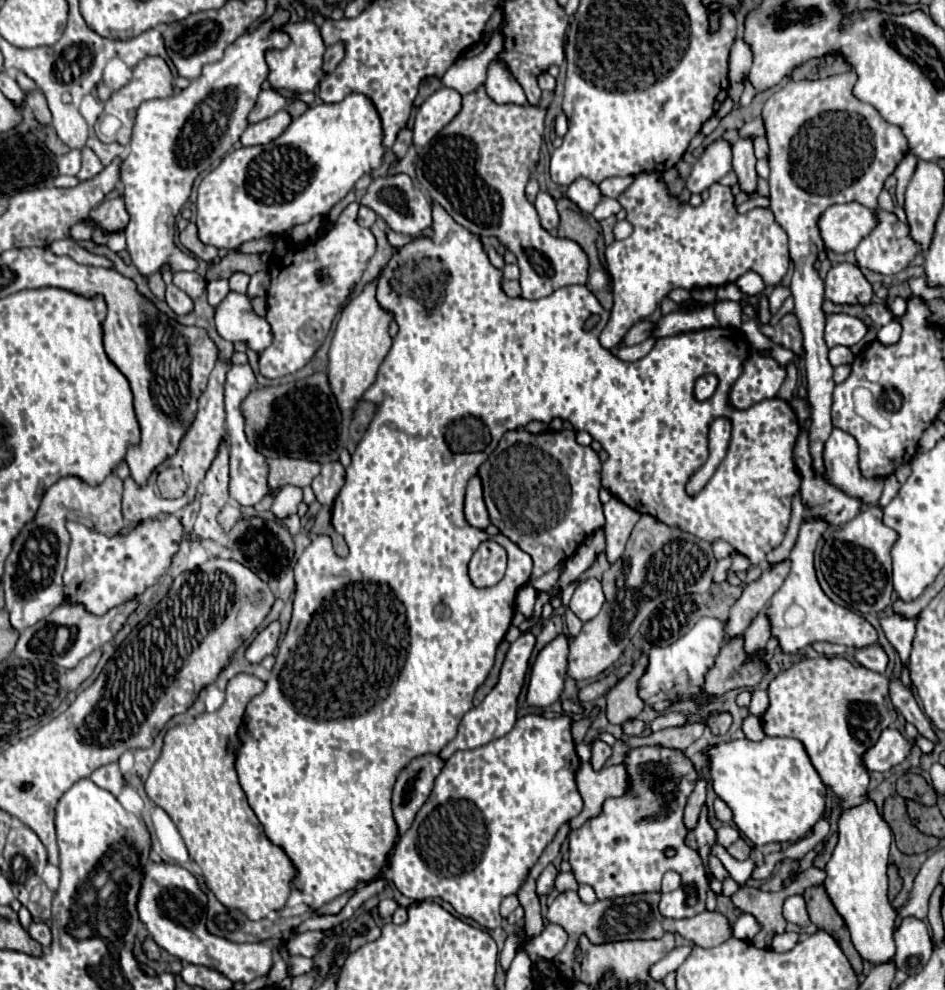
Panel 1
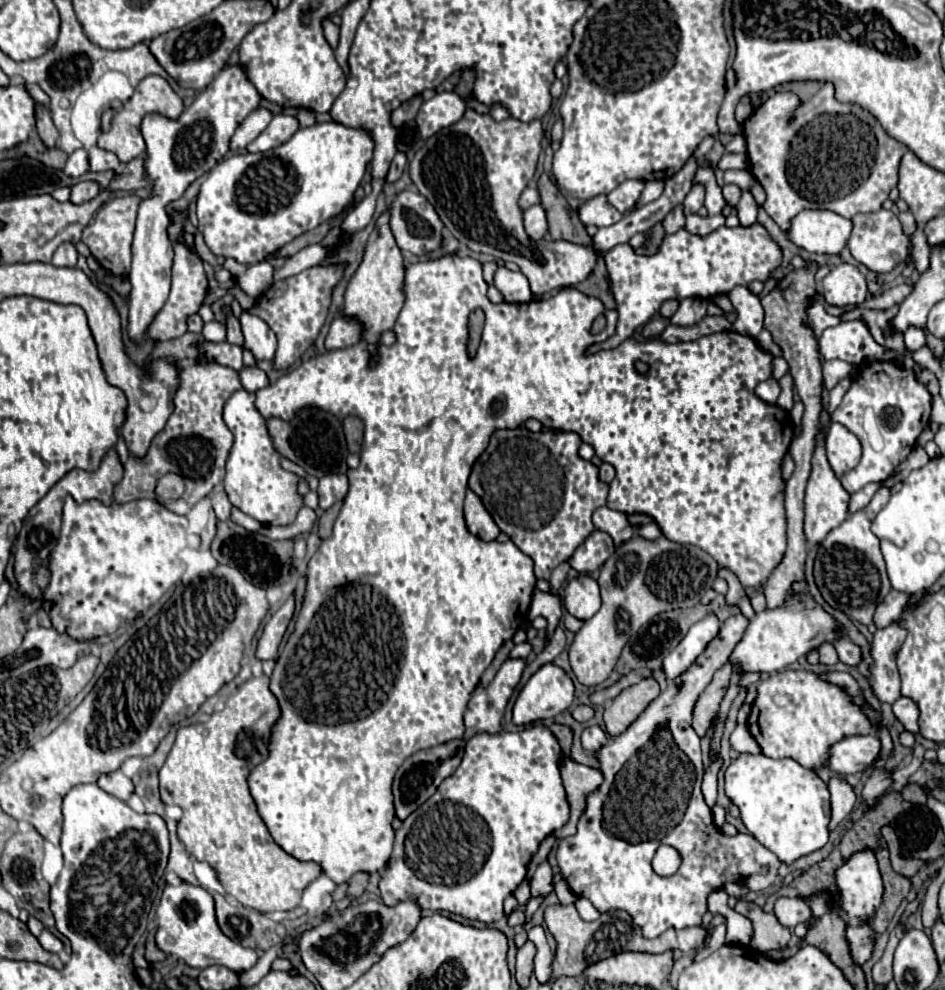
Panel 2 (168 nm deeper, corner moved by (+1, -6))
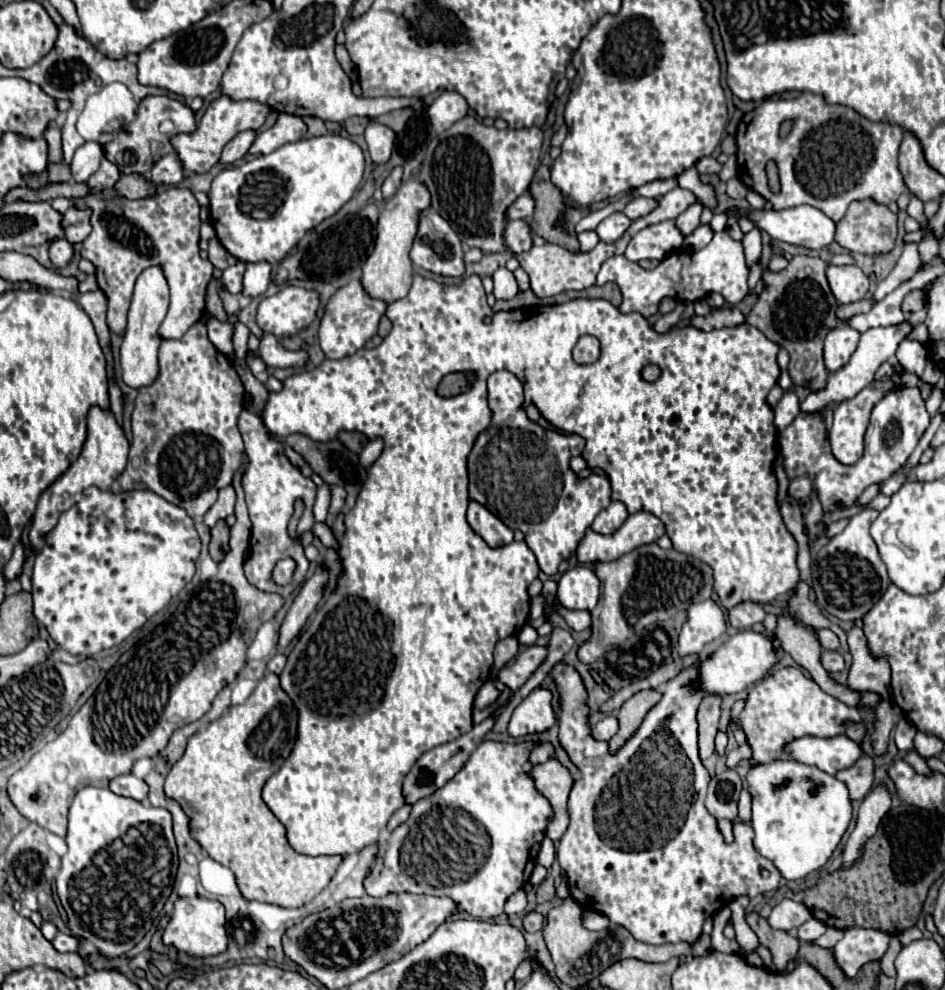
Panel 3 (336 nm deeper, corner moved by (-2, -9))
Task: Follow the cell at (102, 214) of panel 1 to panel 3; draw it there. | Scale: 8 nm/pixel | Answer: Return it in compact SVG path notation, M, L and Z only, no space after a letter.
M103 159L97 173L93 173L93 177L89 177L89 181L87 181L89 193L85 197L73 199L73 205L91 209L91 219L89 219L91 233L83 241L81 257L89 259L95 265L99 289L107 297L109 331L121 336L124 335L127 326L127 313L138 276L137 269L139 269L140 275L147 267L161 267L161 271L165 273L165 279L169 283L171 303L169 303L167 317L163 319L163 323L159 327L159 335L161 335L161 339L179 339L179 337L183 337L183 333L191 325L195 325L203 317L203 313L205 313L205 289L207 289L207 283L211 281L211 275L213 275L213 265L199 257L199 225L201 225L199 203L197 203L195 195L185 187L169 187L169 189L163 189L157 197L131 201L131 199L125 199L117 193L115 185L117 185L119 177L121 177L119 169L111 161Z

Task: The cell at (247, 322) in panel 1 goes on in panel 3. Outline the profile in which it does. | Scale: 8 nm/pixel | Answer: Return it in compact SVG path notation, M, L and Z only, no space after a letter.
M271 333L263 335L259 351L261 351L261 359L269 367L281 367L281 369L299 367L299 369L303 369L307 365L307 361L309 361L309 353L307 351L303 351L303 349L301 351L289 351Z

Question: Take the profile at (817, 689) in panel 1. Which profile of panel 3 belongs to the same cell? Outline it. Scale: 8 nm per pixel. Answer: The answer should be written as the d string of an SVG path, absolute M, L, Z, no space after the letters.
M781 667L755 683L745 699L743 711L729 721L729 727L741 729L747 735L747 743L753 749L757 763L771 763L781 753L785 743L803 735L835 737L843 733L847 721L859 721L861 713L855 707L847 707L835 697L827 695L811 677L805 677L797 667Z

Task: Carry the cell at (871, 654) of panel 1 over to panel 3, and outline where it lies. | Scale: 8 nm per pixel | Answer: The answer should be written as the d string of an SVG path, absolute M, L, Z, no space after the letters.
M819 629L819 631L817 631L817 639L819 639L819 643L821 643L823 649L839 651L839 639L837 639L837 635L835 635L833 631L829 631L829 629Z

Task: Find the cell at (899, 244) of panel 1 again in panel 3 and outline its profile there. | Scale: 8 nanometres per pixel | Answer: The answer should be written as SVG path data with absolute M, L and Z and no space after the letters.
M873 199L853 201L841 221L837 221L835 241L851 253L873 255L873 253L887 253L893 249L897 237L897 215L889 211L887 205L877 205Z

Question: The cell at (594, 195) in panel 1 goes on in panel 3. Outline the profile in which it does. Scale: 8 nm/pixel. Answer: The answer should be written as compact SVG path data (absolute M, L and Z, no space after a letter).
M613 213L605 221L599 223L597 235L599 235L601 241L613 243L613 241L617 241L617 239L623 237L623 233L625 233L625 229L629 229L629 225L631 225L629 217L625 217L623 213Z

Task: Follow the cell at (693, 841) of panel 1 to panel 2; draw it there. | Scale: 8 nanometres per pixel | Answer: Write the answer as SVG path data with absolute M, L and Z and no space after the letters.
M716 760L714 764L708 766L708 772L704 774L704 782L702 782L702 794L704 794L704 802L712 808L716 804L716 774L718 768L722 766L722 760Z

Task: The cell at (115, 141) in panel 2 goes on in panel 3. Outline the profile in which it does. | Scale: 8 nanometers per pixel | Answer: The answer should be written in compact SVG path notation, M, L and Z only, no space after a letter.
M159 95L159 97L145 97L141 103L139 103L139 109L137 109L137 117L135 121L123 125L123 129L115 135L115 139L111 143L107 143L103 147L105 151L105 157L117 165L117 169L123 173L123 175L131 175L131 173L149 173L149 169L155 165L155 161L159 161L161 157L169 155L173 151L173 145L171 145L171 137L173 135L163 135L159 131L159 125L161 121L165 119L171 119L175 123L175 131L173 135L179 135L179 133L193 133L197 123L195 123L195 113L181 101L175 101L175 99L169 99L165 95Z

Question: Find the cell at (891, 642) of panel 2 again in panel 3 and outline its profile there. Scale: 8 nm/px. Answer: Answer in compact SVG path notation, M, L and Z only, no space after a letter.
M853 627L847 633L849 651L853 655L853 663L849 669L849 677L845 687L853 691L873 691L883 699L891 699L891 669L885 659L875 659L867 651L867 639L861 627Z

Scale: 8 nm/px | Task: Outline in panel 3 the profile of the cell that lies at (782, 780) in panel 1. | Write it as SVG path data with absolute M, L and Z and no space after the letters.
M793 759L757 765L747 773L747 781L753 797L751 823L755 829L755 849L769 859L787 881L803 879L821 869L839 845L853 815L847 785L835 775Z

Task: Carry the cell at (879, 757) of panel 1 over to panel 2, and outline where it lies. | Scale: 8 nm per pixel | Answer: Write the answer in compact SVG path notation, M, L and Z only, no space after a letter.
M876 734L850 736L832 746L826 766L840 774L864 772L874 766L880 752L882 752L882 744L878 742Z

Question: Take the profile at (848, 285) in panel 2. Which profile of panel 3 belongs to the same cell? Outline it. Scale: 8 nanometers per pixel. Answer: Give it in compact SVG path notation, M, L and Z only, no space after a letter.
M827 265L827 279L839 303L853 303L865 297L869 277L857 265Z

